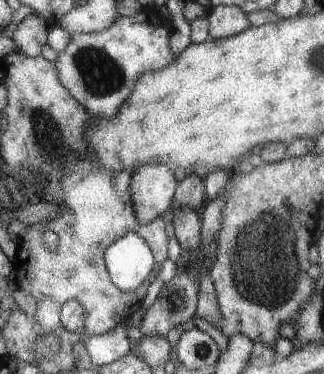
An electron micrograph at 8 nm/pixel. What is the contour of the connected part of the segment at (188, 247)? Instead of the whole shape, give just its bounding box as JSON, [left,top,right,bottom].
[171,207,200,251]

